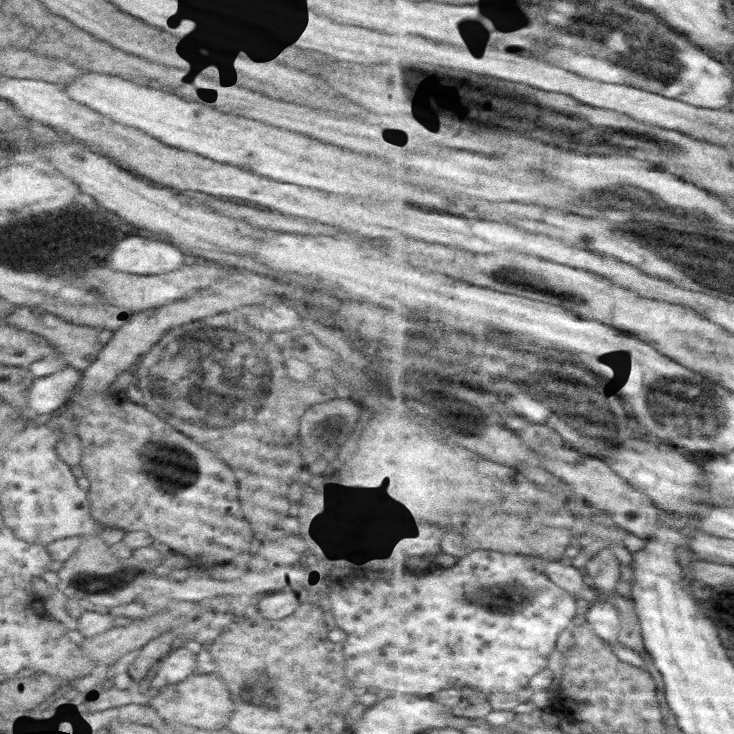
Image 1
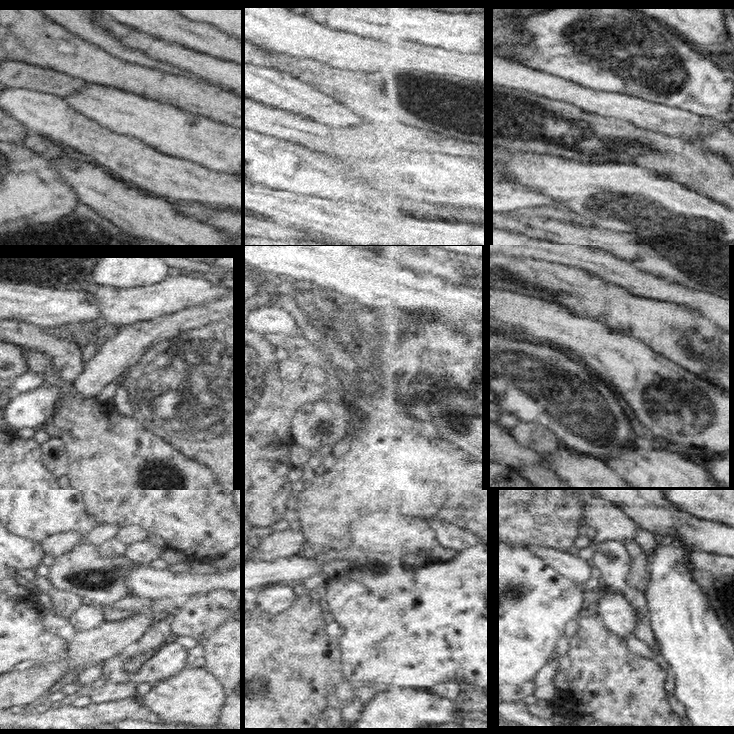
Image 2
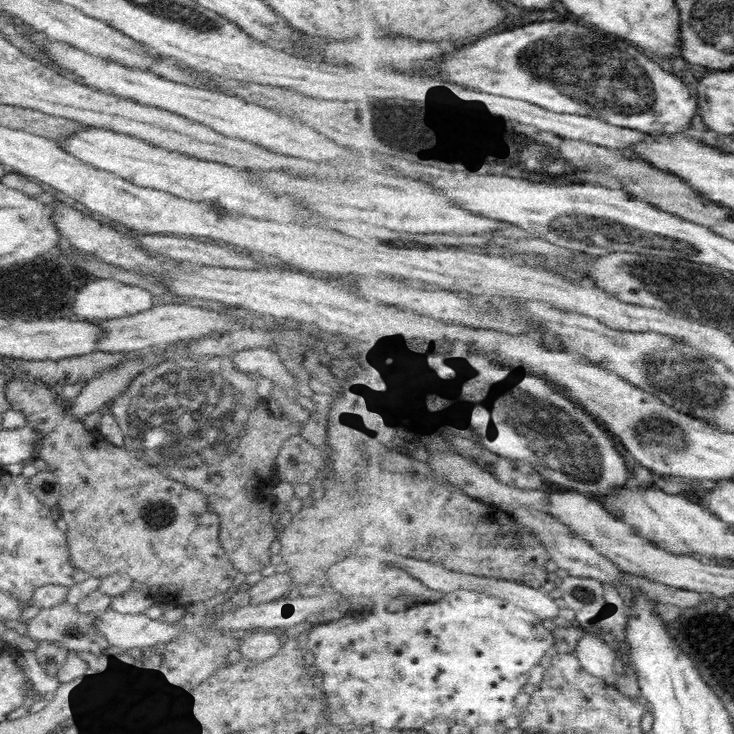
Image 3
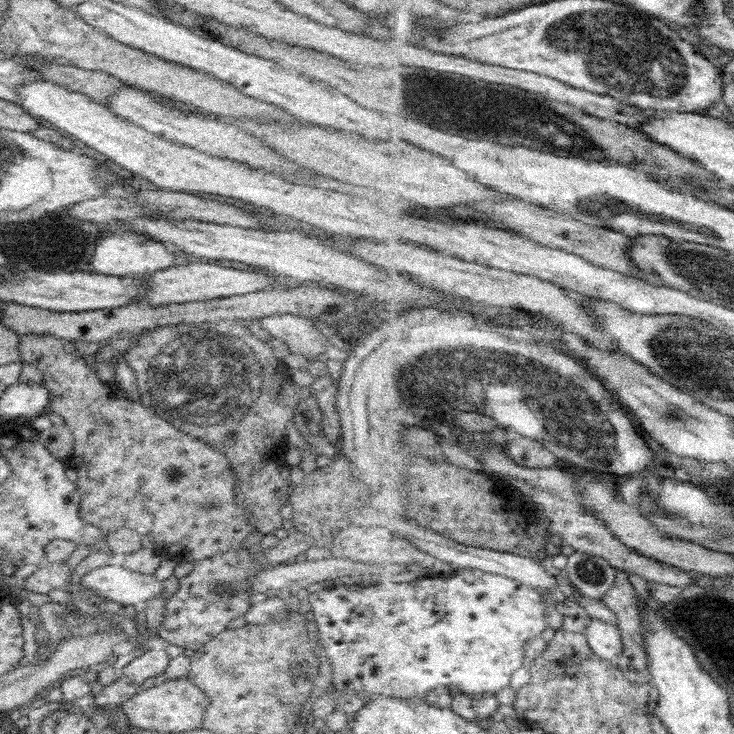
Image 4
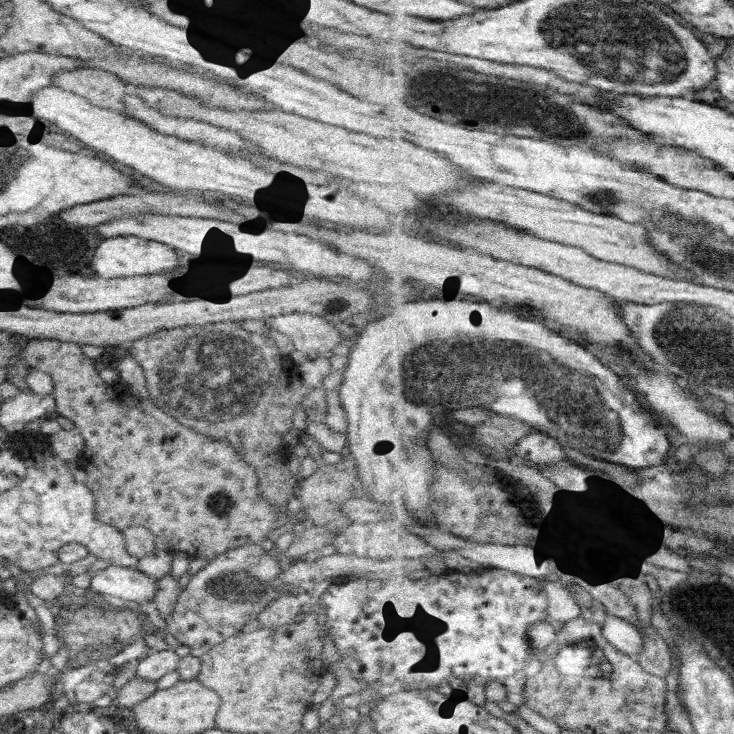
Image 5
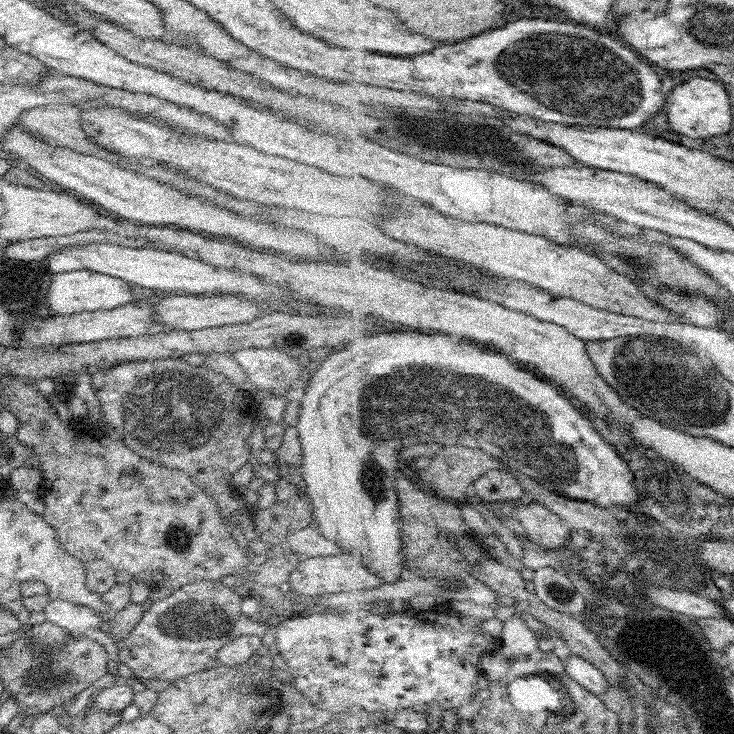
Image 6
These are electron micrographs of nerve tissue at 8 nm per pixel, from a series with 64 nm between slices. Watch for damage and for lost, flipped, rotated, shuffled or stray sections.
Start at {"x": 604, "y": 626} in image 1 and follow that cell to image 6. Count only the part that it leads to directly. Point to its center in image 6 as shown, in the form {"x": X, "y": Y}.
{"x": 589, "y": 674}

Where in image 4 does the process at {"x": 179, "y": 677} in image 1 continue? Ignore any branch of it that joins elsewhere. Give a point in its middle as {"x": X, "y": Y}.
{"x": 152, "y": 665}

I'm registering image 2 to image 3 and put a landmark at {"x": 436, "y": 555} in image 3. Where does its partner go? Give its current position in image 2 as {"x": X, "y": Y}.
{"x": 454, "y": 513}

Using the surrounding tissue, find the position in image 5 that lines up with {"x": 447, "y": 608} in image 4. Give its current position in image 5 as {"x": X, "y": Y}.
{"x": 459, "y": 602}

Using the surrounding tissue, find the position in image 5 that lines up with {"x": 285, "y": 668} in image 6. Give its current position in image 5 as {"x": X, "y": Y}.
{"x": 327, "y": 634}

